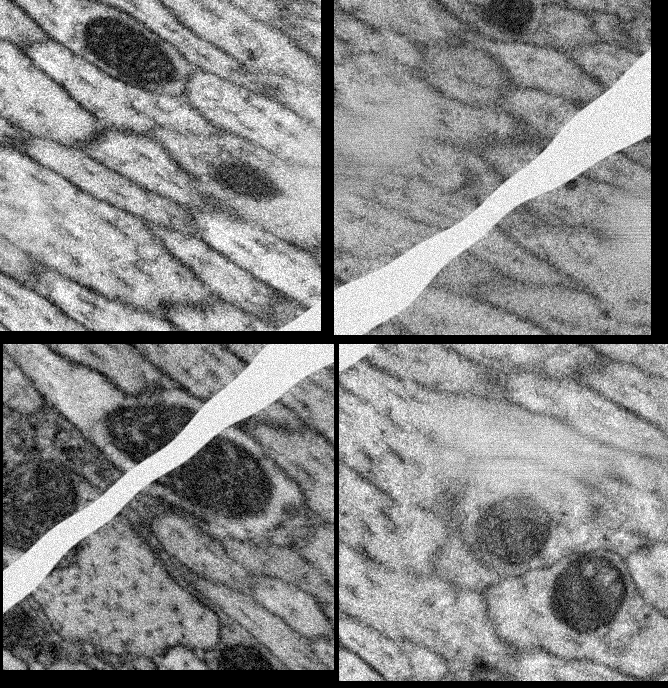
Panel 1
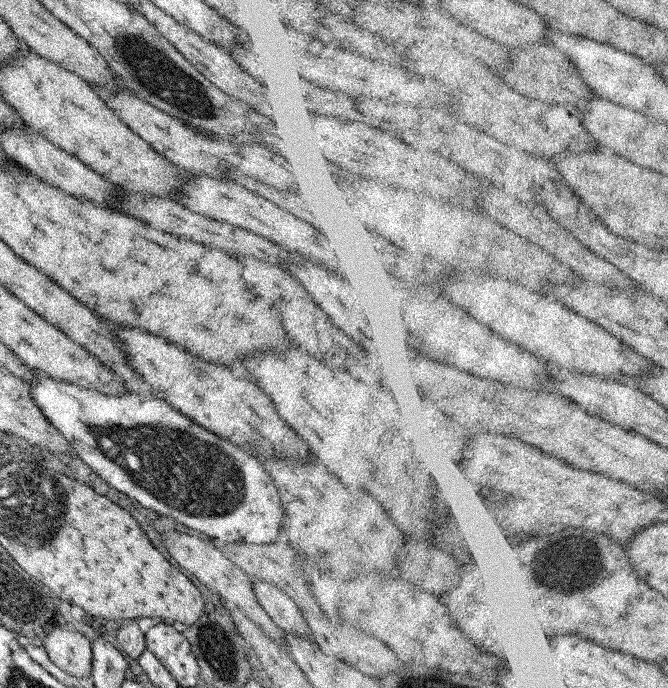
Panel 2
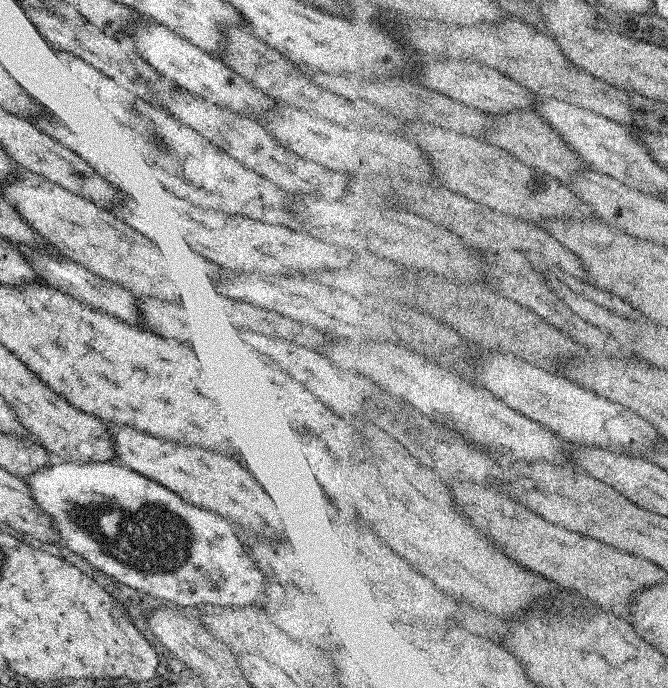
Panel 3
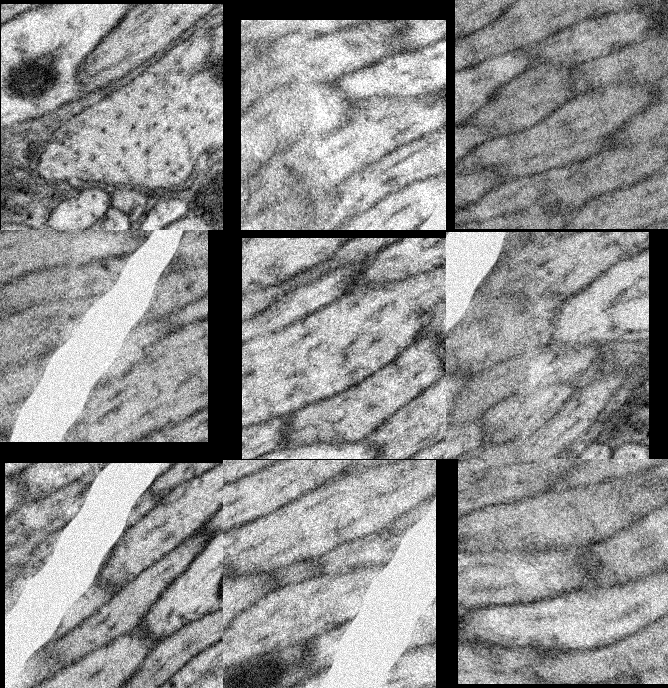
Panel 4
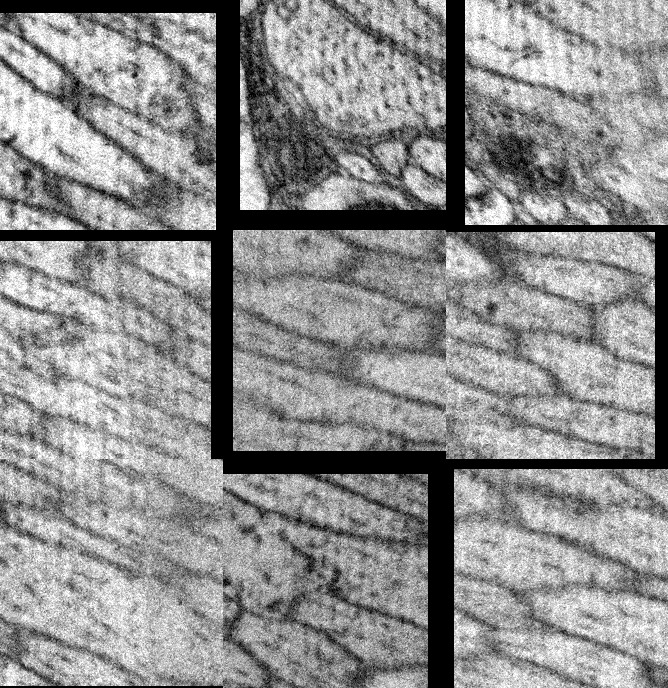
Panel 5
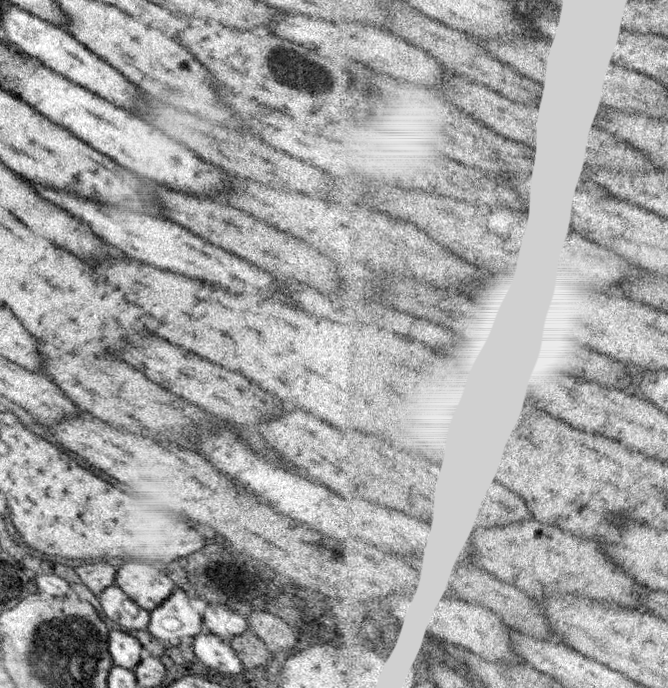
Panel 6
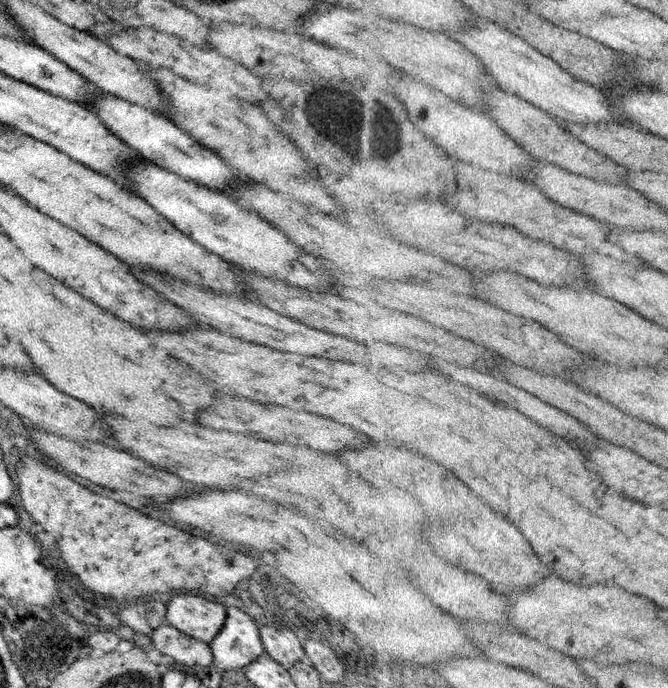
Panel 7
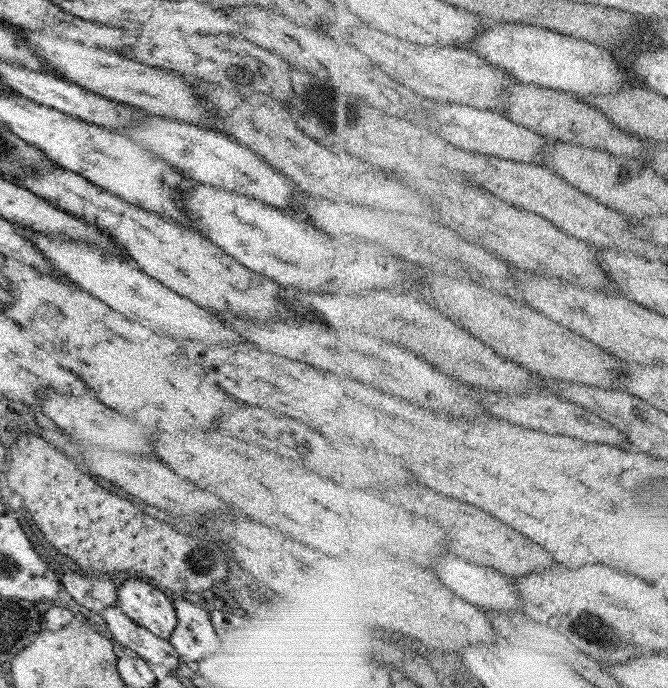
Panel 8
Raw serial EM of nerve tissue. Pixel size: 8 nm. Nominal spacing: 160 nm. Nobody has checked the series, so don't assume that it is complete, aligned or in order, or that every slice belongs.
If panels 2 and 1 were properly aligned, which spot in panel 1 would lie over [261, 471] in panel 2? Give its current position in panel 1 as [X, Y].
[296, 478]

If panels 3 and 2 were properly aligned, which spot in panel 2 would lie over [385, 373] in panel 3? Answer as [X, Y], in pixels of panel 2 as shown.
[436, 336]

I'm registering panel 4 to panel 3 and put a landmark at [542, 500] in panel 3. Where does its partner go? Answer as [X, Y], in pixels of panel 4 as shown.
[582, 675]

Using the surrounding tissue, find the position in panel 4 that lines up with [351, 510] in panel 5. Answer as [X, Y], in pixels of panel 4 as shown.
[342, 289]

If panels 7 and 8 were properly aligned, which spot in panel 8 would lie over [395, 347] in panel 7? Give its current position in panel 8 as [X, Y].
[365, 341]

